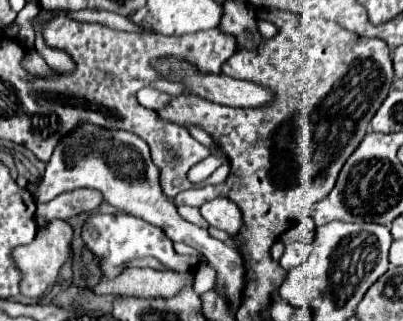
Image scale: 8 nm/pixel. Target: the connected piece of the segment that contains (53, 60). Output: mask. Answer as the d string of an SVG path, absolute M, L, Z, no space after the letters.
M39 17L35 19L35 31L37 31L37 39L35 39L35 49L39 51L39 54L44 58L49 67L60 71L70 71L75 68L75 64L72 58L64 51L51 50L45 41L43 41L43 35L41 35L41 29L39 29Z

